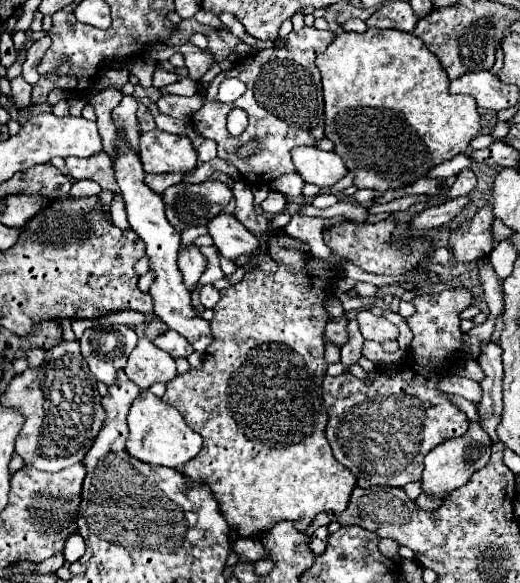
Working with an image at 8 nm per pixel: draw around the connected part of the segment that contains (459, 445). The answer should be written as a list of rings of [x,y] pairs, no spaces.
[[[471,423],[469,429],[467,429],[467,435],[447,439],[447,441],[443,441],[443,445],[437,445],[435,449],[431,449],[427,453],[425,469],[423,469],[423,477],[421,477],[423,493],[429,493],[429,495],[441,497],[441,499],[447,497],[455,489],[463,487],[475,471],[483,469],[487,465],[489,457],[491,457],[489,435],[481,429],[479,423]]]

